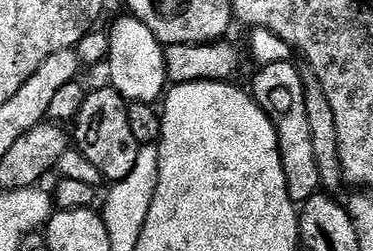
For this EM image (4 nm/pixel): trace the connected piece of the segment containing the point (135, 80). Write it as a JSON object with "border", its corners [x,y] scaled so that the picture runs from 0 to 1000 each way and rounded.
{"border":[[[332,64],[306,96],[303,120],[290,124],[292,143],[292,263],[290,339],[335,386],[335,402],[397,406],[421,414],[434,402],[448,359],[453,307],[442,251],[442,183],[373,76]]]}

